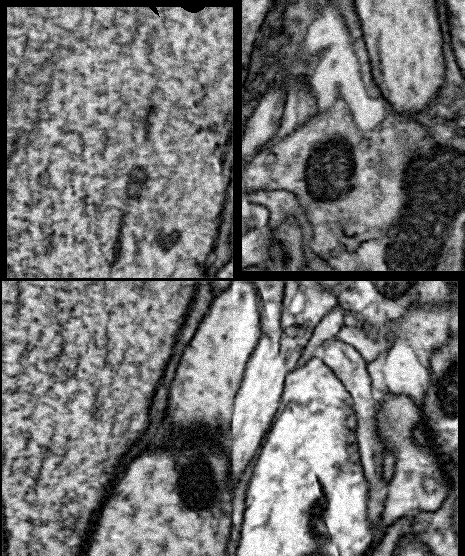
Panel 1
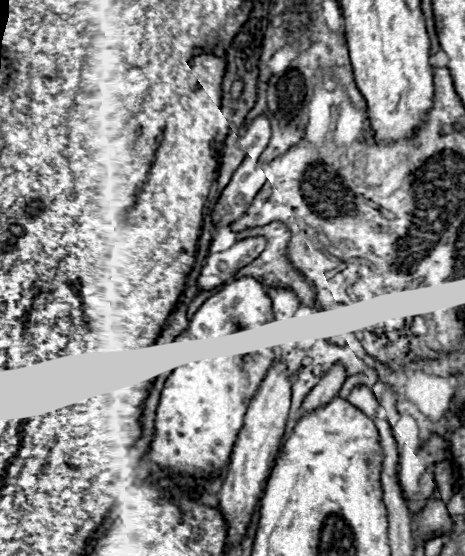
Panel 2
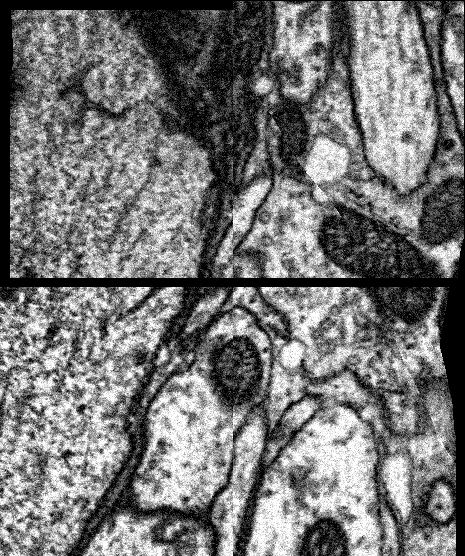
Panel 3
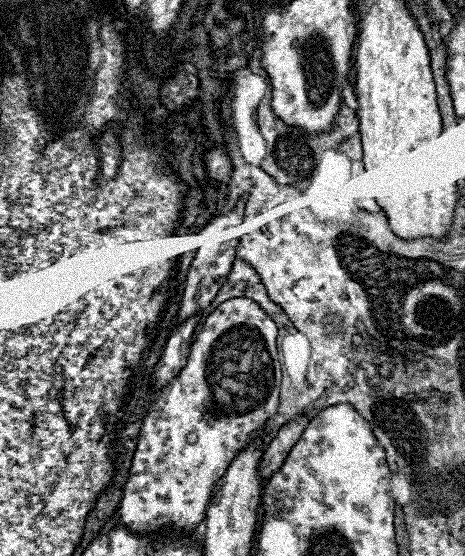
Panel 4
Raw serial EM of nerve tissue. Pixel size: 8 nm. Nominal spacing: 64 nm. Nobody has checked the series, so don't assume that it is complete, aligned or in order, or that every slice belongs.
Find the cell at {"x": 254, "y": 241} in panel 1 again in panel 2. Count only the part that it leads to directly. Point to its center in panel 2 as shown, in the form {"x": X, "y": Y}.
{"x": 220, "y": 267}

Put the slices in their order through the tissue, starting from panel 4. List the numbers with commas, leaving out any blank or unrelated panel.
4, 3, 2, 1

